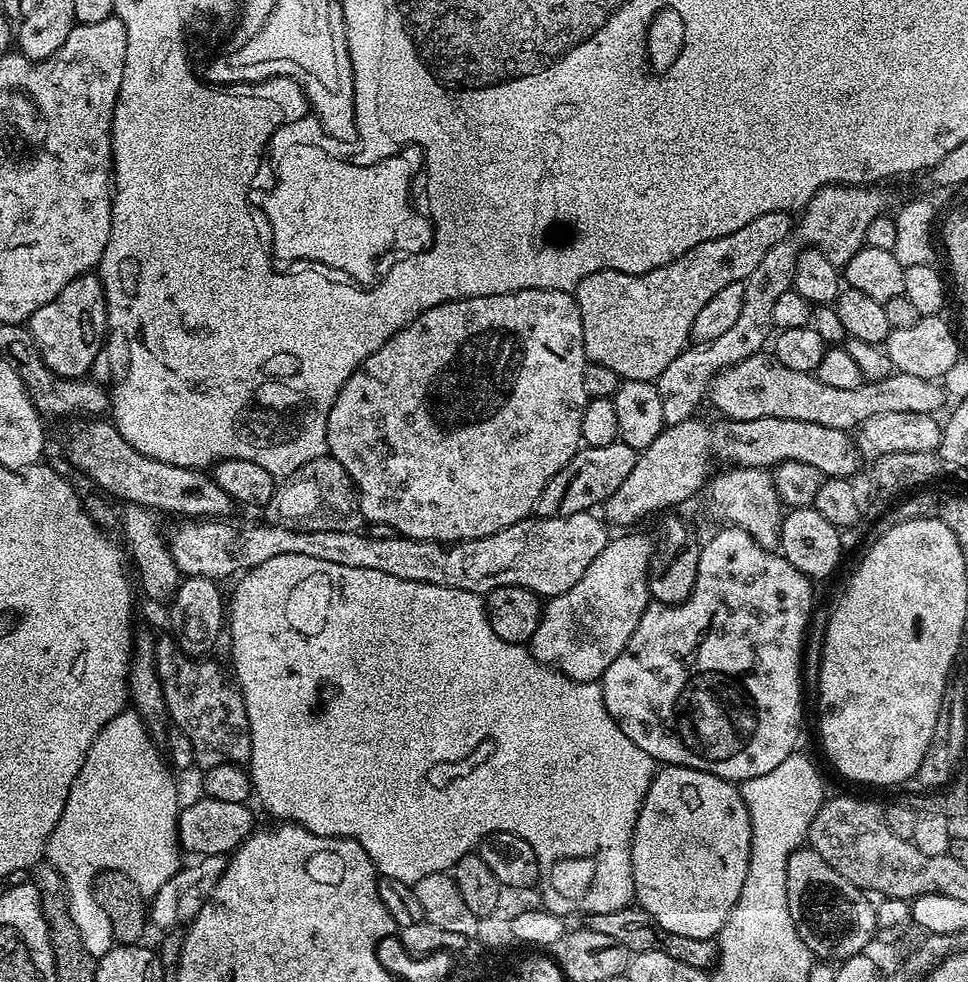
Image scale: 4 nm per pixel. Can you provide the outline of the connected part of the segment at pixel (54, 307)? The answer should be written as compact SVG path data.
M96 274L79 276L58 294L46 306L34 310L34 314L26 321L26 327L32 332L34 342L42 354L42 362L54 370L62 378L79 380L87 377L95 369L98 354L104 351L104 342L108 334L108 303L104 300L104 281Z

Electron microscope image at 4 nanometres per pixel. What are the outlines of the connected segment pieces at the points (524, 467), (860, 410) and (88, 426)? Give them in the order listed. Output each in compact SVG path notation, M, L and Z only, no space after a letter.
M531 288L530 290L518 290L517 292L494 294L493 296L479 296L478 298L466 298L465 300L447 300L445 304L434 306L430 310L423 312L418 318L414 318L414 322L410 322L405 328L398 329L383 346L378 350L374 350L374 354L370 354L370 358L366 358L356 367L356 373L344 383L342 390L336 396L334 406L330 410L330 418L328 419L328 452L335 460L342 462L342 466L348 471L352 481L356 483L356 493L360 496L360 509L365 521L372 523L373 520L376 524L385 524L388 527L385 529L402 536L409 536L412 540L436 540L439 544L454 544L458 540L473 540L474 538L493 536L498 530L506 530L511 524L517 524L519 520L531 517L538 498L542 494L542 490L546 490L550 478L554 478L554 474L558 474L558 470L565 468L570 462L570 458L574 458L574 454L580 451L582 447L580 438L582 414L586 410L590 399L586 394L586 382L584 381L584 372L588 369L589 363L588 356L584 353L582 314L572 292L563 292L553 288Z
M763 352L719 372L709 384L708 398L725 419L790 418L848 432L854 426L861 427L875 414L891 411L937 413L946 401L946 393L939 383L905 372L893 372L884 379L867 381L855 390L845 390L828 386L807 372L790 370L778 362L775 355Z
M107 419L81 420L84 420L81 424L72 424L68 428L64 456L82 475L89 476L101 488L97 488L101 493L109 497L117 496L120 502L140 503L160 514L178 512L182 518L231 517L228 515L232 512L234 501L230 494L218 487L207 471L152 460L146 454L134 450L134 446L122 438L116 425Z

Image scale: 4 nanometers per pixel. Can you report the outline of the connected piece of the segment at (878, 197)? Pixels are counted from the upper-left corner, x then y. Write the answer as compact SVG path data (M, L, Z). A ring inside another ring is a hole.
M827 184L818 189L814 198L802 210L804 216L794 228L797 245L820 248L830 262L838 266L846 265L854 254L865 247L867 230L879 216L885 215L888 196L883 187L867 184Z

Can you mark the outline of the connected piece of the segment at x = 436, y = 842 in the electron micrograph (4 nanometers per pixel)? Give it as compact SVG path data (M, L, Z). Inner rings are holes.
M278 554L278 558L270 558L256 568L245 571L236 582L236 589L232 592L232 600L230 596L226 604L226 636L227 639L228 636L232 639L232 668L236 671L234 680L239 687L241 696L244 698L246 714L252 731L250 775L254 796L257 801L260 799L264 803L264 808L270 815L277 816L277 821L299 824L301 828L319 836L340 836L344 840L358 842L367 850L368 856L372 859L377 873L381 877L389 876L398 882L413 886L422 878L426 878L426 874L438 874L439 872L451 870L458 862L458 858L469 855L479 845L480 841L486 839L490 834L509 832L526 842L530 842L534 854L539 858L541 865L544 866L552 860L556 860L556 856L580 856L585 862L591 856L596 856L598 874L590 877L591 883L598 886L602 881L608 880L608 892L612 892L612 900L596 898L596 908L600 908L600 914L618 911L620 908L629 907L633 903L632 832L636 828L636 819L640 813L642 802L652 785L652 778L658 771L658 764L650 754L646 754L646 750L634 746L634 742L630 742L630 738L626 738L626 734L622 734L622 730L606 710L604 690L599 683L579 684L577 680L569 680L562 673L553 672L551 668L536 661L525 645L502 642L502 638L498 638L498 634L494 634L494 630L490 626L485 601L474 592L454 590L446 586L434 586L426 582L410 582L402 578L394 578L394 574L382 574L382 570L366 570L358 566L338 566L338 562L322 562L322 558L306 558L306 554Z

